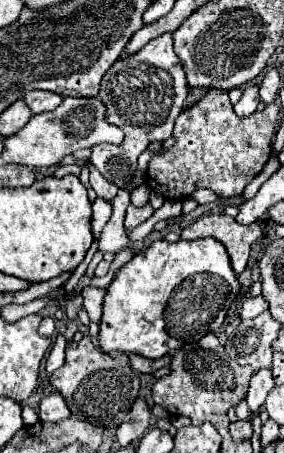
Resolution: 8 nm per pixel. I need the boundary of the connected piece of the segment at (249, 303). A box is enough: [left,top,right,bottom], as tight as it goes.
[241,295,267,319]

